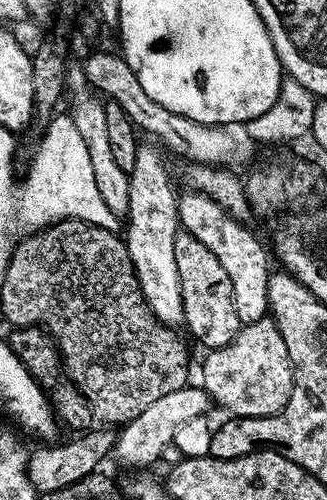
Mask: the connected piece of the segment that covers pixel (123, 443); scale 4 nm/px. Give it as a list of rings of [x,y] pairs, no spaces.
[[[186,385],[183,389],[175,389],[175,393],[166,393],[149,408],[143,409],[139,417],[124,424],[116,432],[115,455],[118,455],[123,462],[134,463],[137,467],[151,466],[165,450],[173,447],[173,438],[175,433],[179,433],[179,428],[187,425],[187,421],[195,421],[195,417],[208,416],[209,407],[211,408],[209,394],[200,385]]]

